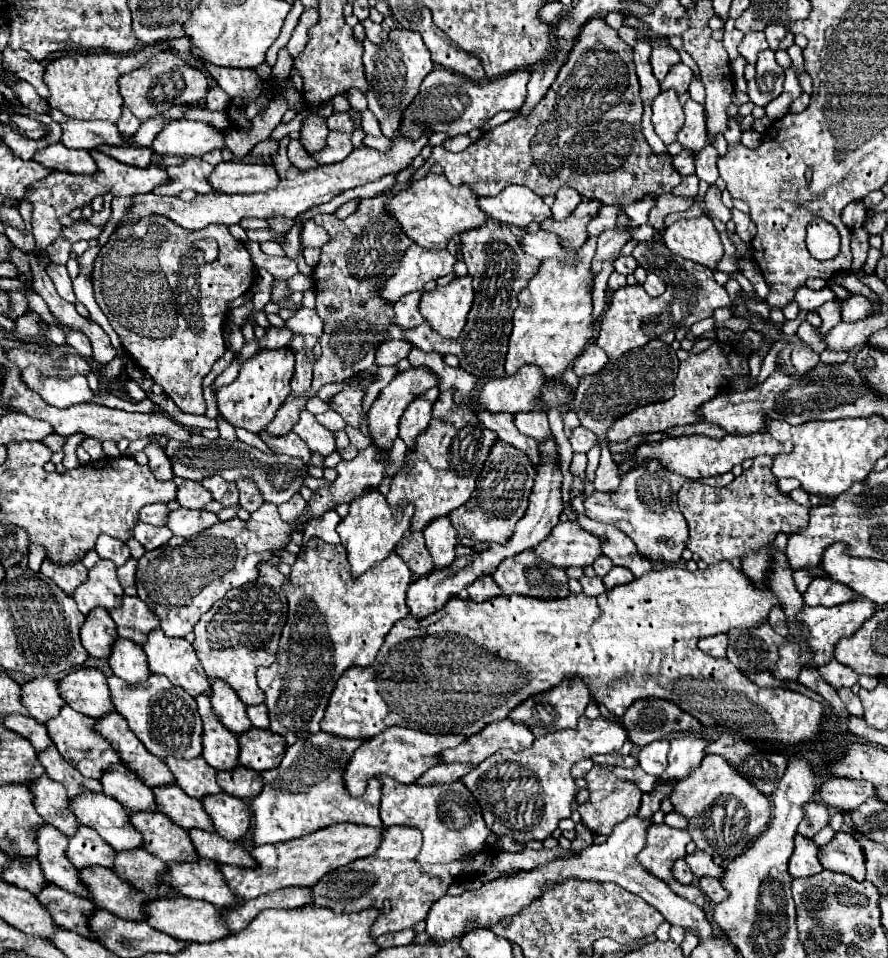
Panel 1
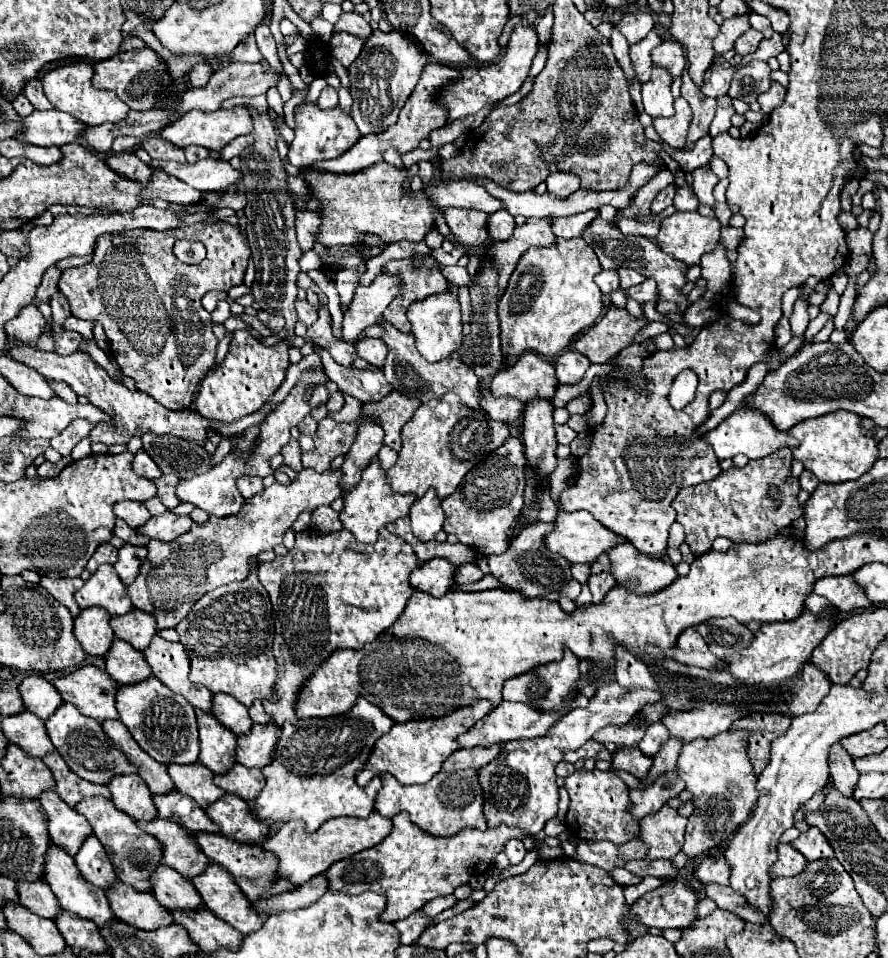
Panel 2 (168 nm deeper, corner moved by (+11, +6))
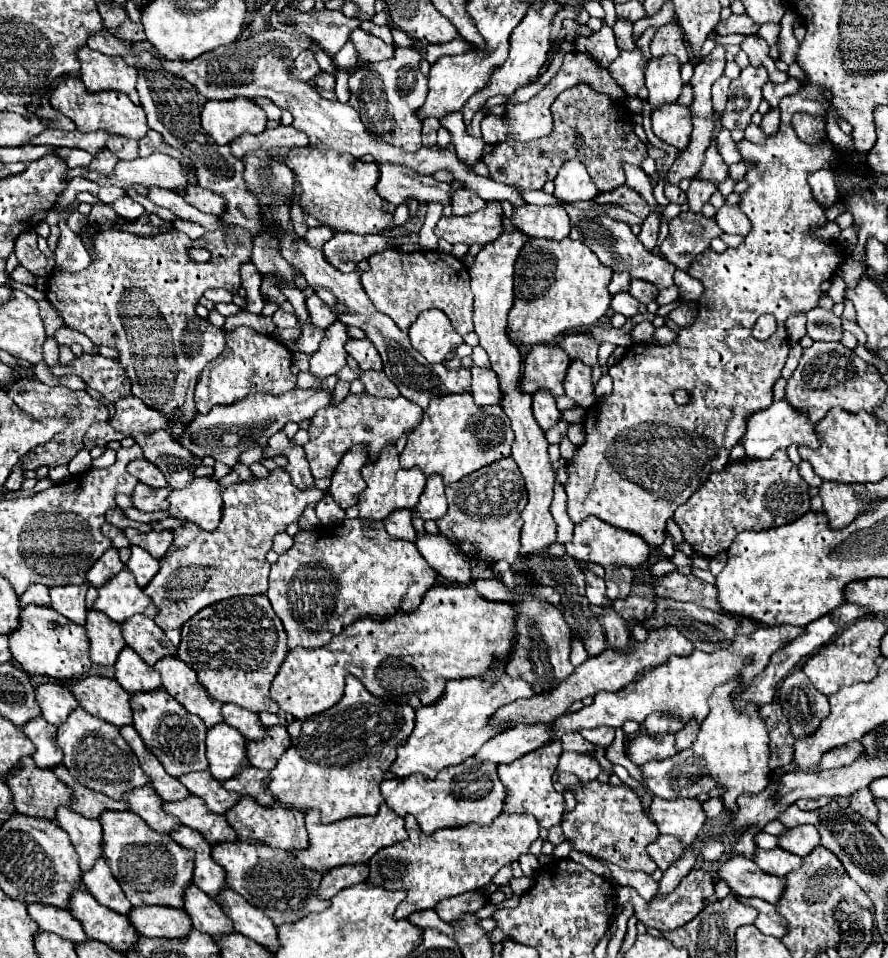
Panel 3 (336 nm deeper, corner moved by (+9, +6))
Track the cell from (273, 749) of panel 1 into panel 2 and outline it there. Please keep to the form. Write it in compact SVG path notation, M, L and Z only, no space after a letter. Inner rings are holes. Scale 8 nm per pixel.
M274 723L252 725L250 733L240 735L236 743L236 761L244 767L266 767L274 759L274 747L280 737L280 727Z

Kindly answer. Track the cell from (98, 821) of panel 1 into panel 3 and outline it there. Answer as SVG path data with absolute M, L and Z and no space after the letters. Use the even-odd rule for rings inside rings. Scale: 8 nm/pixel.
M106 811L100 817L104 827L104 857L116 881L120 883L126 899L134 907L142 905L166 905L182 907L182 887L192 883L194 853L170 839L166 833L152 831L142 817L132 811Z

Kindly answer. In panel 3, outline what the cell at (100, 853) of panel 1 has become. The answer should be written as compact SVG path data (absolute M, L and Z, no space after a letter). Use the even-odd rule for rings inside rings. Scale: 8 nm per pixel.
M98 859L96 865L84 873L84 883L90 891L90 895L104 907L114 909L120 915L130 915L130 901L122 895L122 889L114 875L110 873L110 867L104 863L104 859Z

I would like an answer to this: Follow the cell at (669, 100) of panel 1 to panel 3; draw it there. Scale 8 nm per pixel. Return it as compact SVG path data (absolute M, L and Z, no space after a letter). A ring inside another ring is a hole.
M664 55L658 59L650 59L646 65L646 87L648 87L648 103L652 107L670 105L678 99L684 81L680 77L680 63L674 55Z

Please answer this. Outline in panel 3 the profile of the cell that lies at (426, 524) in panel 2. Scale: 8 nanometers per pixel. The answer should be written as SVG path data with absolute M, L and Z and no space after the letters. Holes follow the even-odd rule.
M432 475L426 479L426 487L424 493L420 495L420 503L416 505L418 515L428 521L436 521L438 517L442 517L448 509L446 497L444 497L444 479L438 475Z

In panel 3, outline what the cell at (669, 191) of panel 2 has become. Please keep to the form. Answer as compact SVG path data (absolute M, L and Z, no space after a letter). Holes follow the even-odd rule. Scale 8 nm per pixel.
M650 213L650 217L644 221L644 225L642 225L642 231L640 231L640 235L638 235L638 239L644 243L644 247L646 247L648 251L654 251L654 247L656 247L658 227L660 227L658 215L656 215L656 213Z

